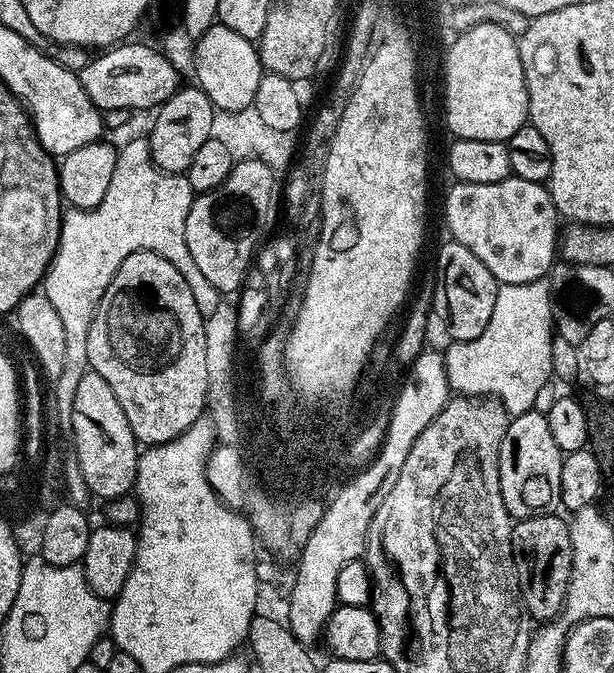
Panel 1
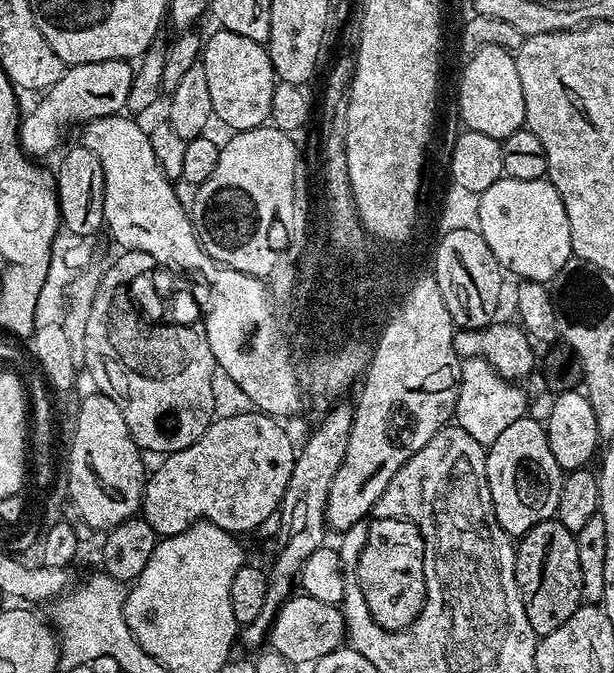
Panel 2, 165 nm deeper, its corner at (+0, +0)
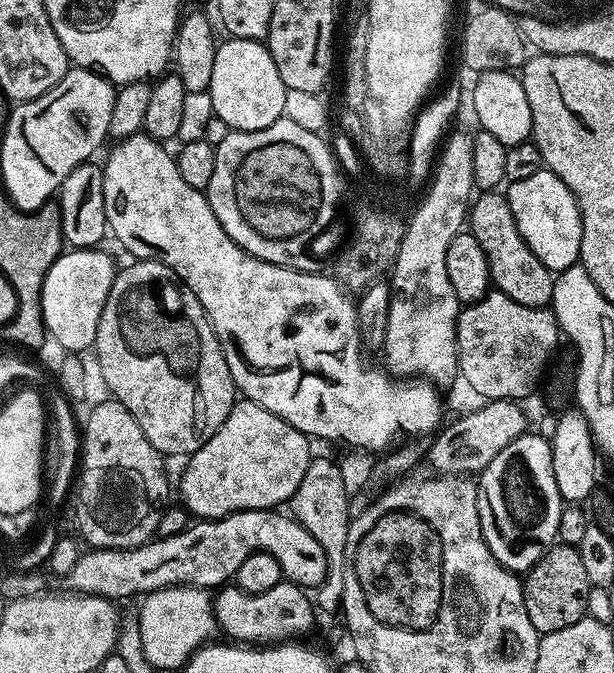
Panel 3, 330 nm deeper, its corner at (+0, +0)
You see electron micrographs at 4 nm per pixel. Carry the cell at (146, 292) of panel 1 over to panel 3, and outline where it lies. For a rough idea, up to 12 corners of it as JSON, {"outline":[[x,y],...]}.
{"outline":[[158,260],[121,267],[98,375],[161,456],[187,458],[238,389]]}

